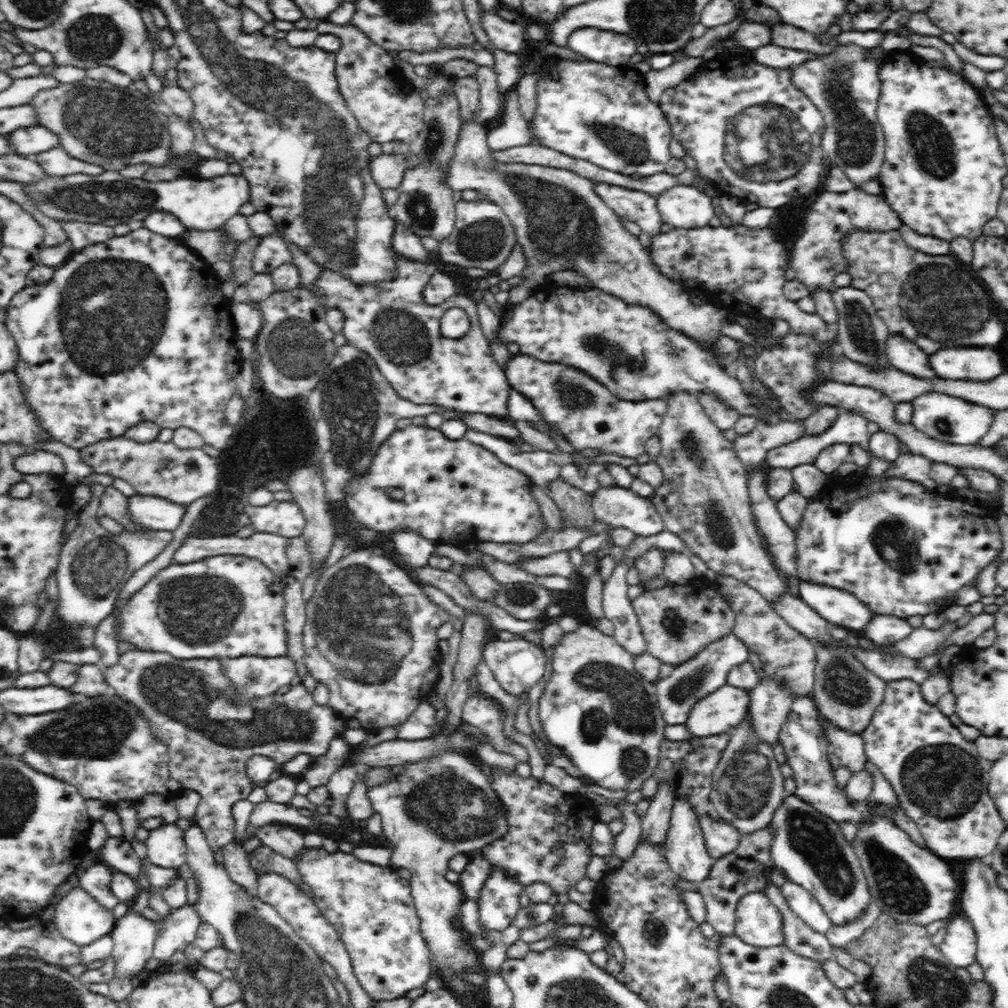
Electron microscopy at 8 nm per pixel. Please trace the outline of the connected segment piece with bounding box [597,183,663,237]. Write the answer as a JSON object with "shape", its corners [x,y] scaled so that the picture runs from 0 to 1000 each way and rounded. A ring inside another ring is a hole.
{"shape":[[[594,182],[592,189],[613,215],[631,221],[645,235],[655,230],[658,217],[651,194],[601,182]]]}

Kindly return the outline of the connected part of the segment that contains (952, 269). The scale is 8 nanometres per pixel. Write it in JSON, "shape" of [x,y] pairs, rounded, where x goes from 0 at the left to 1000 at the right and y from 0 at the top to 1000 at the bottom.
{"shape":[[[847,227],[834,234],[834,252],[838,256],[838,270],[845,275],[844,284],[856,288],[864,297],[870,313],[882,328],[912,343],[919,351],[950,343],[986,343],[998,333],[998,323],[992,317],[991,303],[983,296],[971,273],[942,253],[913,250],[899,242],[892,228],[868,229]]]}

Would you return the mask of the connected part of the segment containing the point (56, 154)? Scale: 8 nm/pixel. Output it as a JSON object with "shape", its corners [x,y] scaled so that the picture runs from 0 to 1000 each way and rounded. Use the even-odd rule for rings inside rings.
{"shape":[[[62,146],[34,154],[32,155],[32,159],[45,169],[46,174],[68,174],[77,172],[98,174],[103,169],[100,165],[72,157]]]}

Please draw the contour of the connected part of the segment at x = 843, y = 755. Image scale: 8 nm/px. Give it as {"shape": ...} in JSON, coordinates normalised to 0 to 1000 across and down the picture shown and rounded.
{"shape":[[[815,710],[813,713],[818,734],[822,736],[823,744],[833,753],[833,759],[843,763],[844,767],[857,763],[860,750],[854,729],[837,724]]]}

